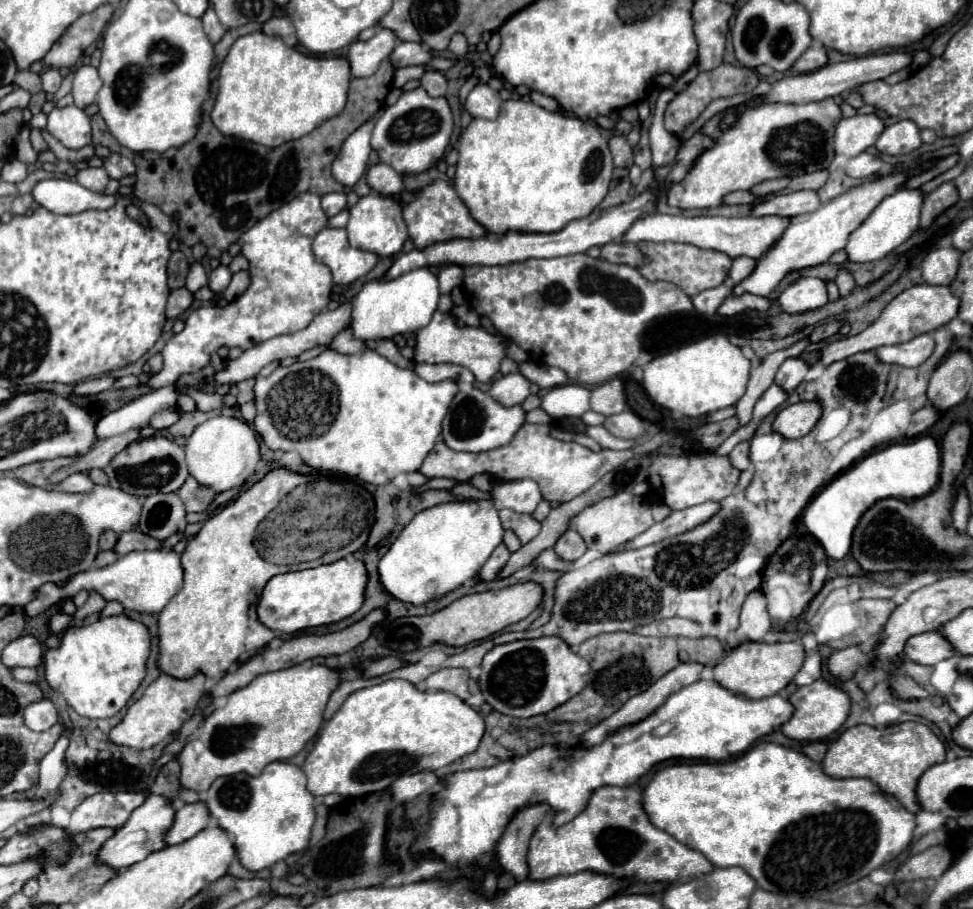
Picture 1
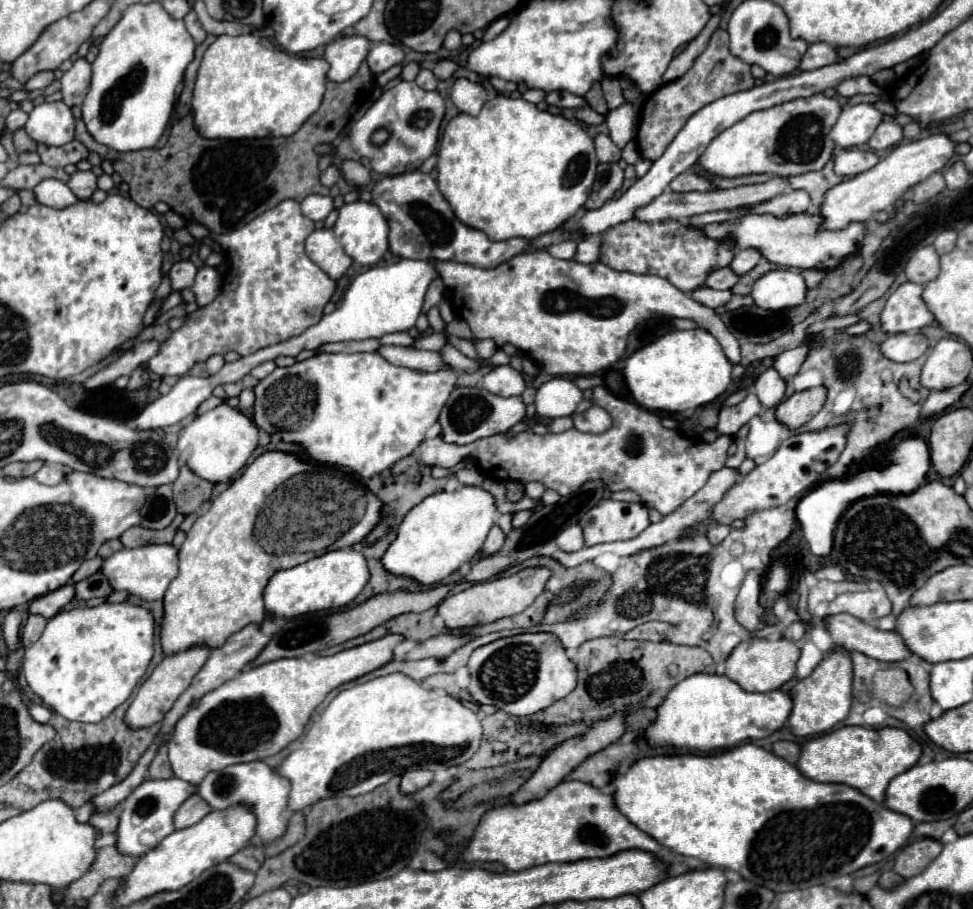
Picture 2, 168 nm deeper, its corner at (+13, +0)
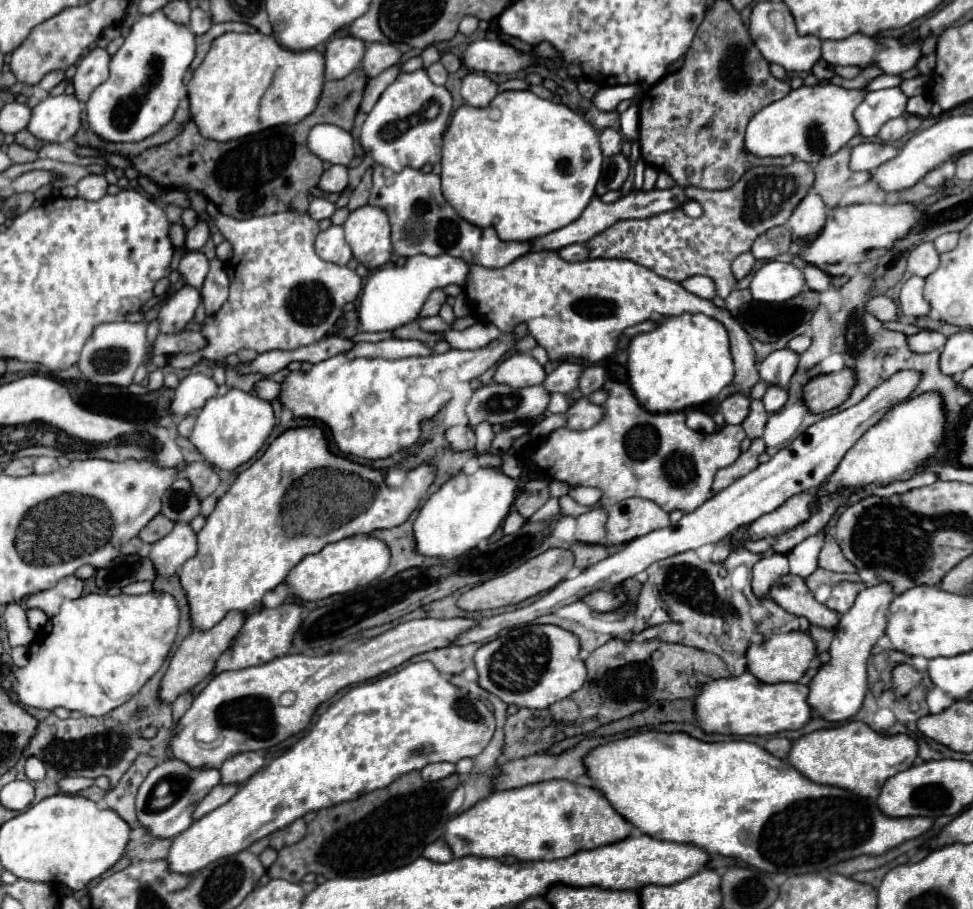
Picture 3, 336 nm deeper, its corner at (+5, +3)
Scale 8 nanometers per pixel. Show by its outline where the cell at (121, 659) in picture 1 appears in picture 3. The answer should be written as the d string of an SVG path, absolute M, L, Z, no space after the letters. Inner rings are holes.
M151 591L145 595L101 595L89 593L73 601L63 601L61 611L51 617L37 633L29 647L29 663L15 669L11 693L21 705L49 709L65 707L69 711L81 711L83 715L101 717L129 701L139 689L159 671L165 657L171 651L179 629L177 601L165 591Z

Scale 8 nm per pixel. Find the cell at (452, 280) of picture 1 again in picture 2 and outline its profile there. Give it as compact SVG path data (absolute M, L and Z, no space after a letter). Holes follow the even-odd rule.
M435 278L425 294L425 306L423 306L423 312L427 312L431 306L437 306L441 300L443 300L443 280L441 278Z

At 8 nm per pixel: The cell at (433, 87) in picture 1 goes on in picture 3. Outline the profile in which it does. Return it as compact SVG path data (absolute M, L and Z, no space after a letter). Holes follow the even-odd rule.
M433 63L433 65L427 69L427 73L429 73L429 79L431 79L435 85L445 85L445 81L447 81L447 71L445 71L445 67L443 67L441 63Z

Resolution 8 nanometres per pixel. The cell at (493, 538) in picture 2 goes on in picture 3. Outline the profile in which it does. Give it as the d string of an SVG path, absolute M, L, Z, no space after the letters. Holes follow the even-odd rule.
M511 511L511 513L507 515L505 523L503 523L503 533L505 533L505 535L509 535L509 533L519 531L519 527L523 527L523 523L525 523L525 521L527 521L527 519L525 519L521 513Z

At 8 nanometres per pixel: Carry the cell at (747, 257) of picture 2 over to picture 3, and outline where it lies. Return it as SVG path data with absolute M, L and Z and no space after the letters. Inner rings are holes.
M785 225L773 227L773 229L765 231L763 235L759 235L755 239L755 243L751 247L751 253L759 261L775 259L781 253L789 253L791 251L791 239L793 239L793 233L791 233L789 227L785 227Z

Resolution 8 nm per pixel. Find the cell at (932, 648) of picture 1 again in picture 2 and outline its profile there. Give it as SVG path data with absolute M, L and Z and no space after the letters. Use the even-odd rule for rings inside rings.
M837 614L827 618L827 632L837 646L849 652L861 652L881 662L905 660L911 652L903 646L903 638L893 632L883 632L851 614Z

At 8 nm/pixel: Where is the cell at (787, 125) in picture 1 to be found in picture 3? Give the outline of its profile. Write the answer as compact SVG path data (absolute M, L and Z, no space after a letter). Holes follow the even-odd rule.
M833 83L793 89L787 97L767 105L749 121L745 149L757 157L795 155L799 161L817 163L821 157L845 147L859 131L853 111L865 95L865 89L843 89Z

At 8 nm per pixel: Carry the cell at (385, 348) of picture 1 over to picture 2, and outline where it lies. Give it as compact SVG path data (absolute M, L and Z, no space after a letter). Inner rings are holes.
M361 340L361 342L337 342L321 346L319 352L377 352L381 346L379 340Z

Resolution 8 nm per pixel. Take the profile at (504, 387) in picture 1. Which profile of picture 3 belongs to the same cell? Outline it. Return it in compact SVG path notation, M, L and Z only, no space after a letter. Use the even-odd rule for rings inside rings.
M515 353L501 361L495 371L495 381L509 387L531 387L541 385L547 377L543 365L527 353Z

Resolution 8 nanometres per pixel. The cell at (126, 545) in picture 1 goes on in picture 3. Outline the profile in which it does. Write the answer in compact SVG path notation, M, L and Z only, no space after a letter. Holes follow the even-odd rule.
M157 515L141 533L139 533L139 539L145 541L145 543L155 543L159 539L163 539L171 529L173 529L173 521L167 519L165 515Z

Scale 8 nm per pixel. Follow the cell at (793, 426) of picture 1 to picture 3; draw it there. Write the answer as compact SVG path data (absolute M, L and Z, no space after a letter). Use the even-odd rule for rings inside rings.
M845 367L837 373L813 377L803 389L803 399L813 413L823 413L845 403L853 387L855 387L855 371Z

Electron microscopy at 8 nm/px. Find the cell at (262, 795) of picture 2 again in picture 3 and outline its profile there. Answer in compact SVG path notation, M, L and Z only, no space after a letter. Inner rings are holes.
M245 751L239 755L233 755L221 765L221 783L245 783L251 775L263 769L263 753L259 751Z

